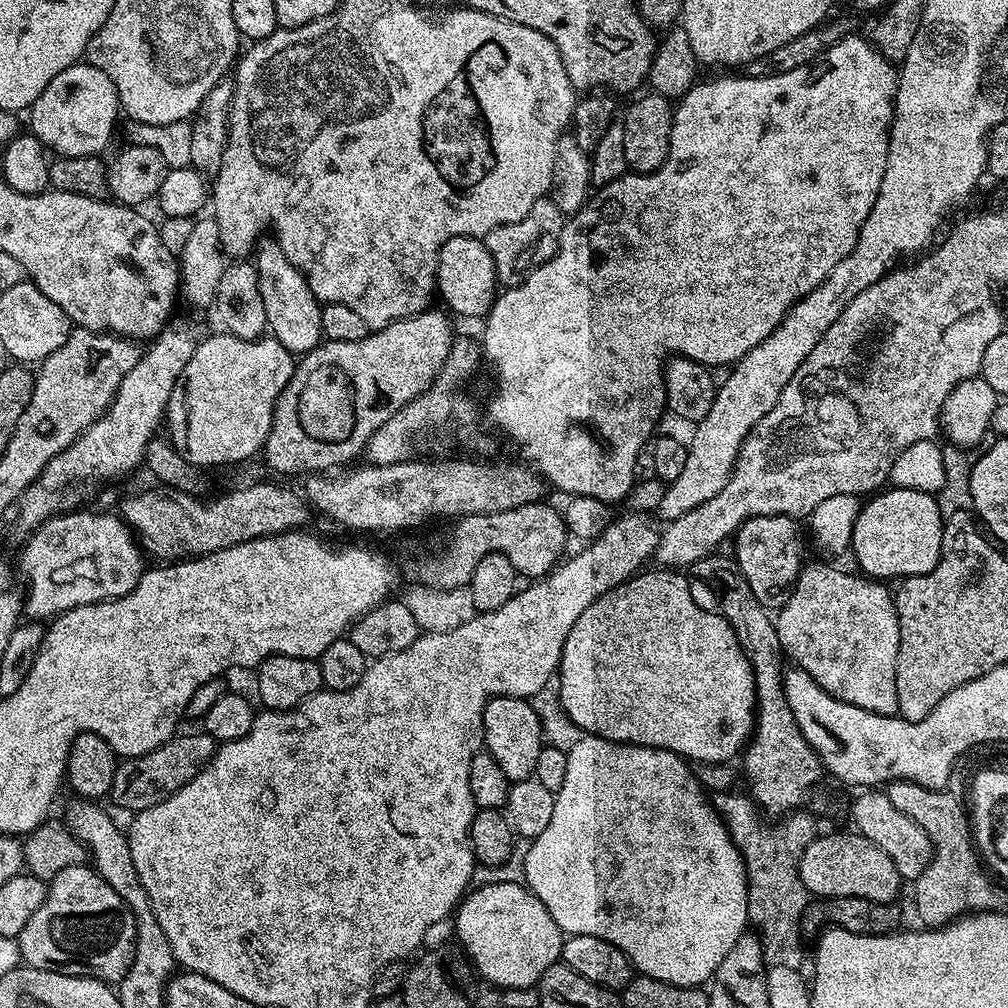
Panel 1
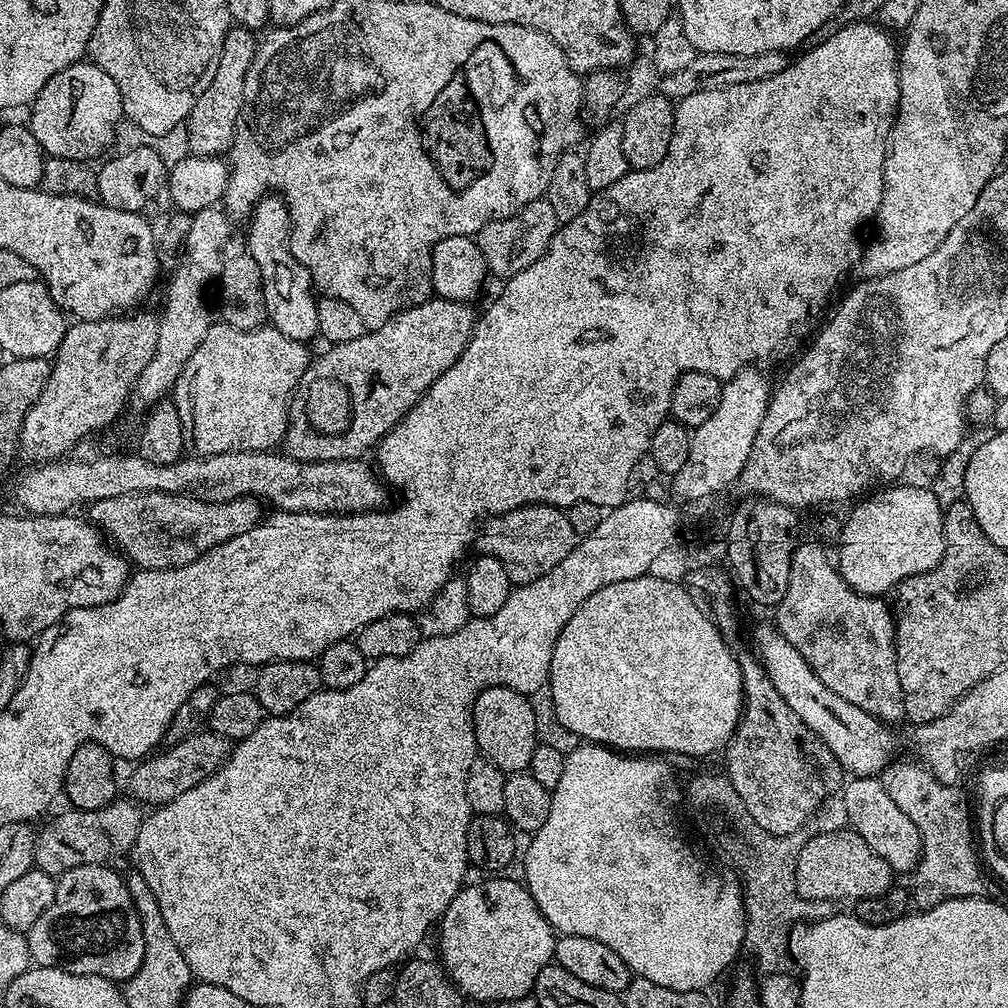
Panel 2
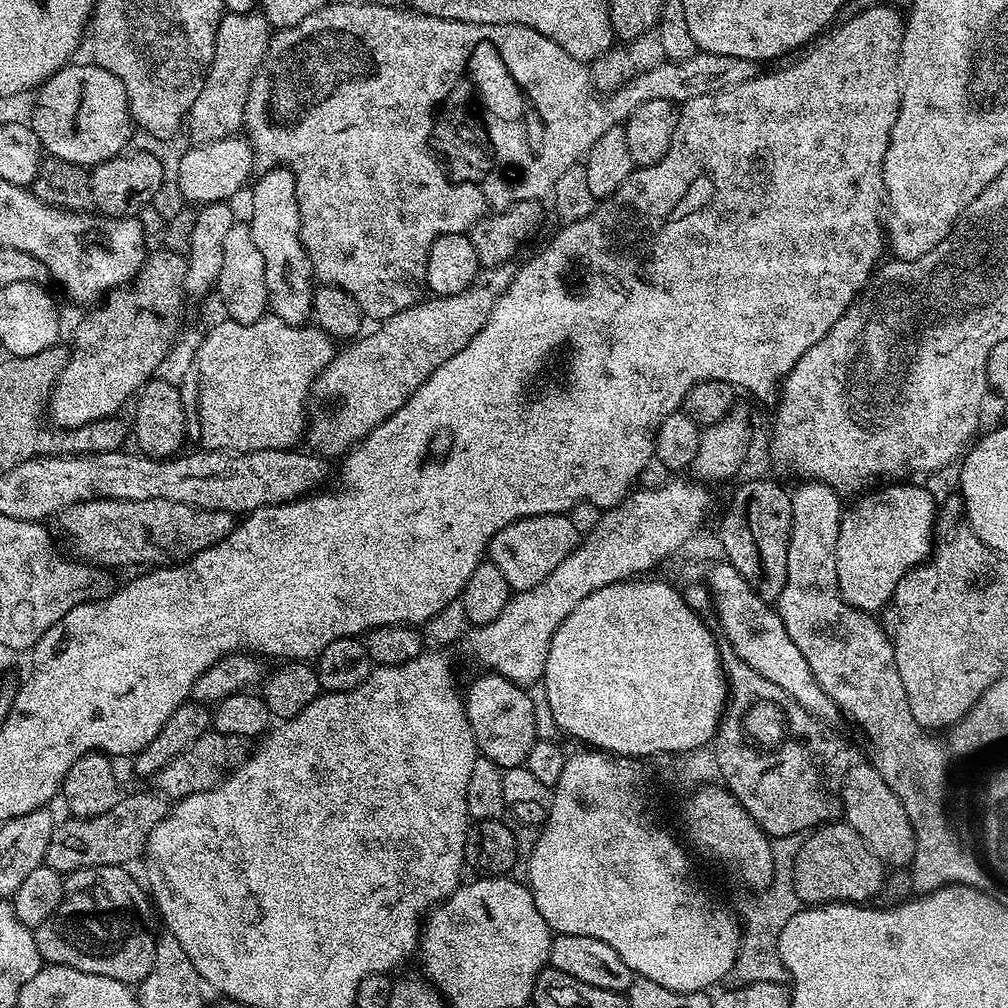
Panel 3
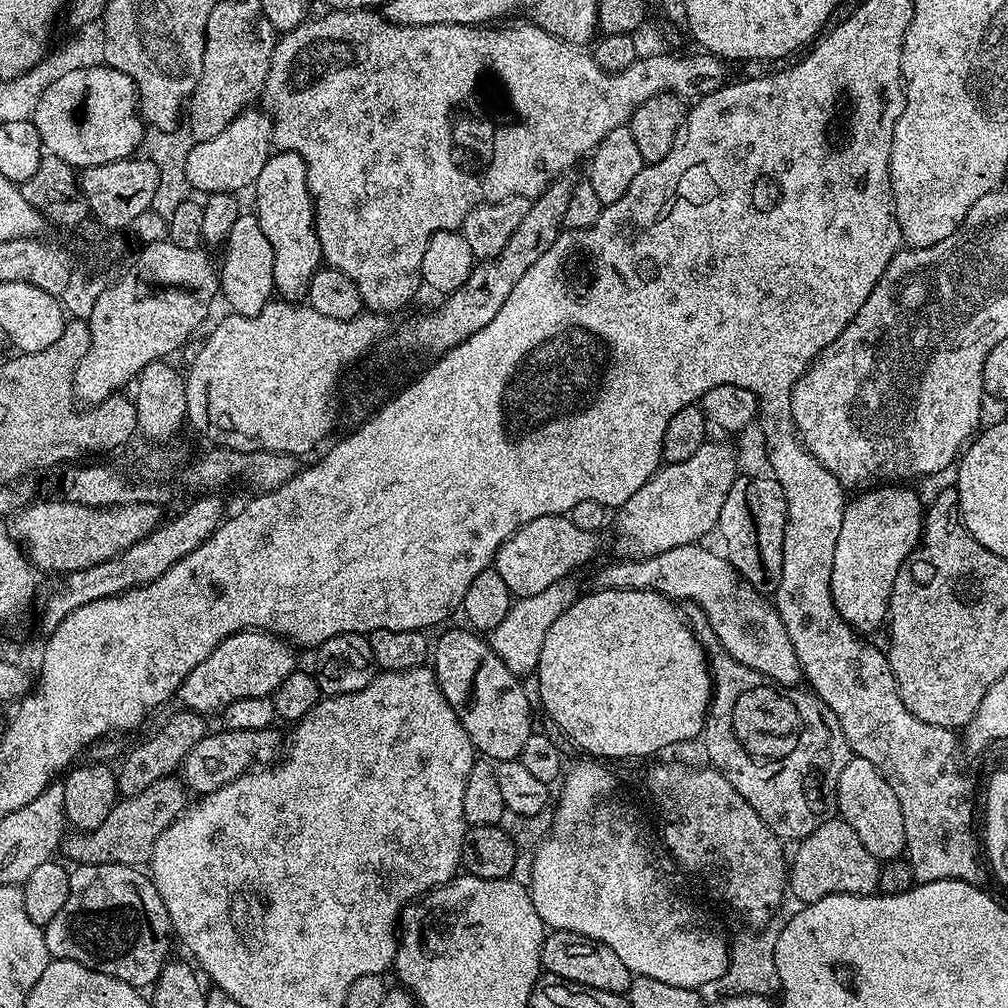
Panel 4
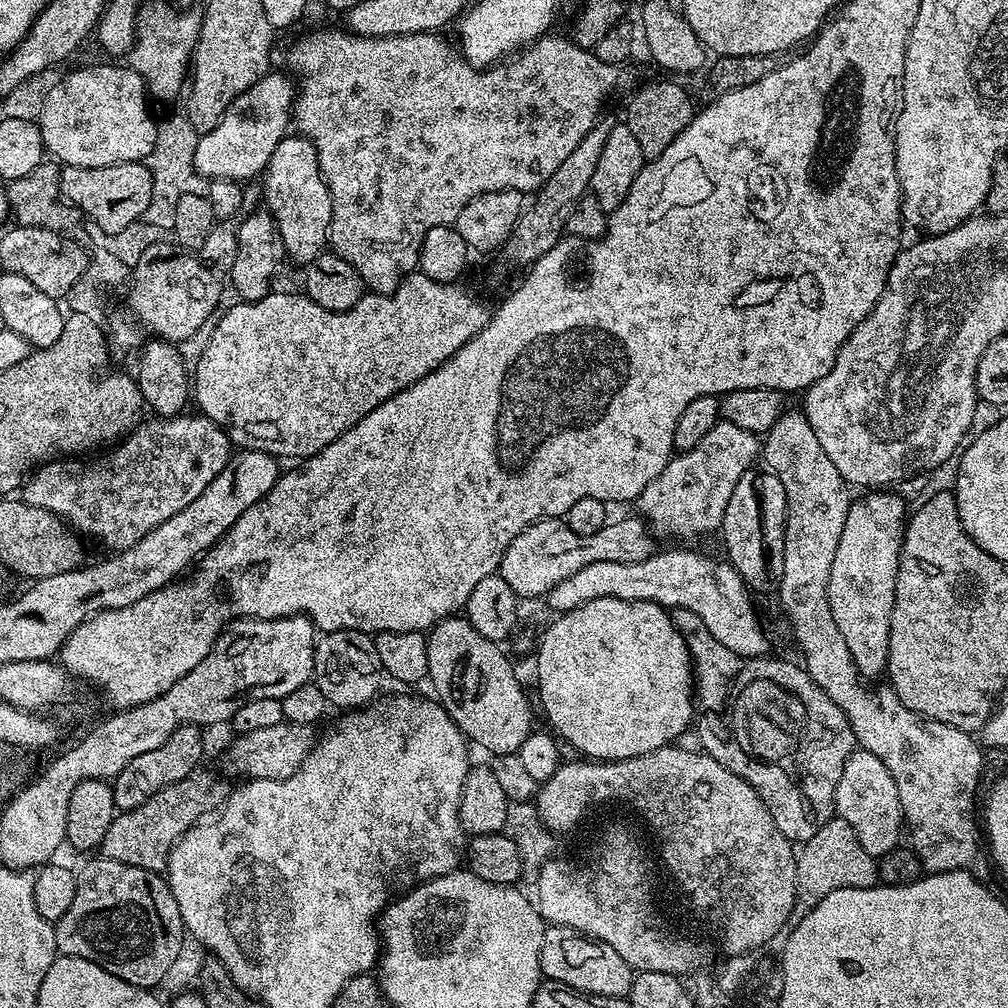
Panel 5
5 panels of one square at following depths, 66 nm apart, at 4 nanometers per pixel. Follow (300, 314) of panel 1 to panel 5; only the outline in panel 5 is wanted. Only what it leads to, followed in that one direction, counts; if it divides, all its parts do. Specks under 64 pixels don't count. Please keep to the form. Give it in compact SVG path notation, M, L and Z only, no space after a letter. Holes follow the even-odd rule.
M289 134L278 142L262 173L262 200L276 220L285 253L291 259L293 256L300 266L307 266L325 251L328 224L332 220L332 199L320 173L316 148L307 136Z

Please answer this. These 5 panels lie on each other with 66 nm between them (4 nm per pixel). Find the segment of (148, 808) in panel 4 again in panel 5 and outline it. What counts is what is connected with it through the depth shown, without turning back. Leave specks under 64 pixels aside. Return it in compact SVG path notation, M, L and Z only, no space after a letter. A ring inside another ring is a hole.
M197 770L184 780L174 782L169 788L158 790L158 794L146 798L146 802L142 802L142 806L138 806L129 812L117 814L110 822L110 830L106 830L106 838L102 838L99 846L103 859L122 862L130 866L138 866L142 870L163 873L166 868L168 855L172 852L172 847L175 846L177 841L188 832L188 829L195 828L201 818L207 817L204 815L211 808L213 810L219 809L226 799L223 782L214 773L204 771Z

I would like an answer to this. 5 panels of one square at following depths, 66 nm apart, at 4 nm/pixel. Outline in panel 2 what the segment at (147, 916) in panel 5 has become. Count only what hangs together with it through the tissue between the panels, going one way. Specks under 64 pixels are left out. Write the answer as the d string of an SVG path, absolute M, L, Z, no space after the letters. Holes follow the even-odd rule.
M107 863L91 864L90 866L78 866L69 872L63 872L56 882L56 893L54 894L54 902L50 902L50 906L46 909L46 914L42 914L42 918L38 918L38 922L34 922L34 926L26 933L28 937L28 954L31 963L38 968L61 968L70 974L82 974L83 976L101 976L113 982L127 982L131 976L138 974L138 966L142 966L142 956L146 954L146 938L142 938L142 922L138 910L134 906L134 902L130 898L130 890L128 889L127 879L123 875L119 876L114 869L108 868Z

